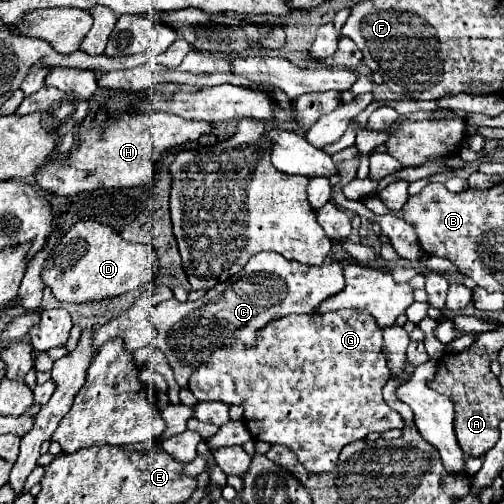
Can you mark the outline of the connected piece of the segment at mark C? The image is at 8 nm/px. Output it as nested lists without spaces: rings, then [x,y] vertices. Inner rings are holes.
[[[260,252],[260,254],[252,256],[252,260],[246,264],[246,272],[234,274],[226,282],[216,284],[202,298],[198,298],[194,302],[178,302],[174,298],[160,302],[152,312],[152,322],[158,330],[158,336],[152,340],[152,346],[162,350],[170,368],[174,370],[174,378],[176,378],[178,386],[186,388],[192,372],[200,364],[208,362],[212,352],[216,352],[220,348],[228,348],[234,342],[242,342],[246,348],[252,348],[256,344],[260,330],[268,322],[278,320],[288,314],[314,314],[316,306],[322,300],[326,300],[328,296],[332,296],[332,292],[338,292],[342,286],[344,286],[344,276],[342,276],[342,266],[338,262],[324,264],[324,266],[306,266],[300,262],[286,260],[284,256],[280,256],[276,252]]]

